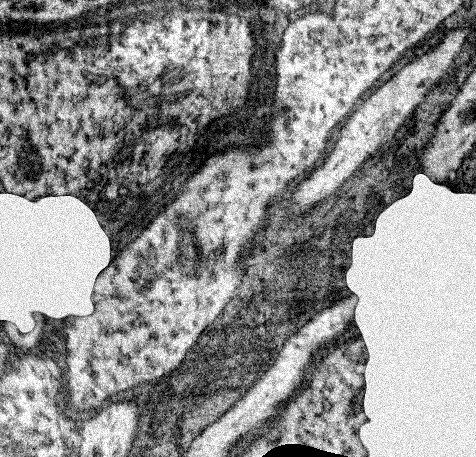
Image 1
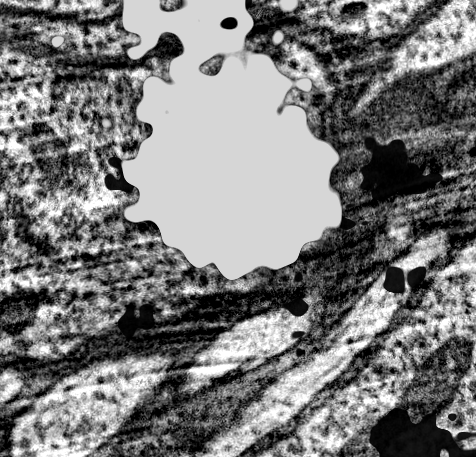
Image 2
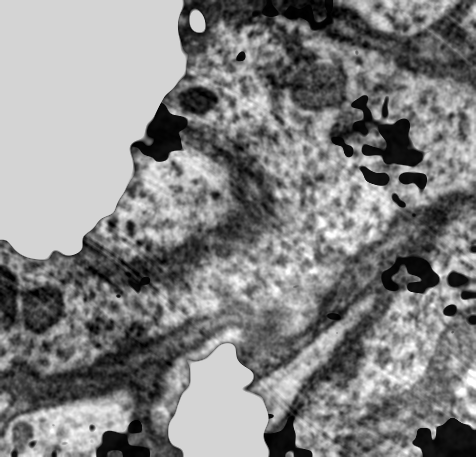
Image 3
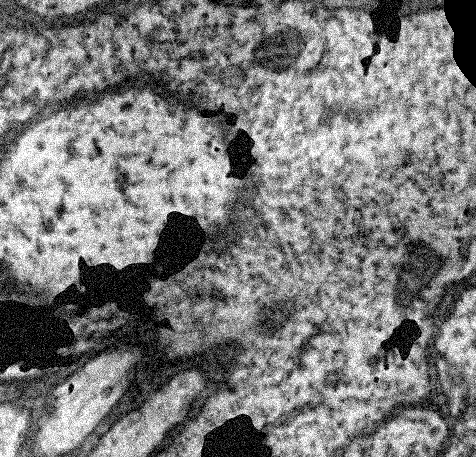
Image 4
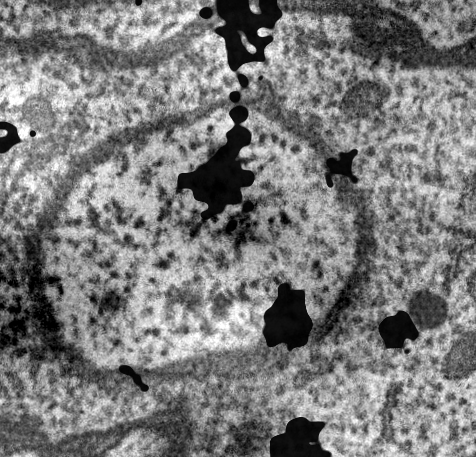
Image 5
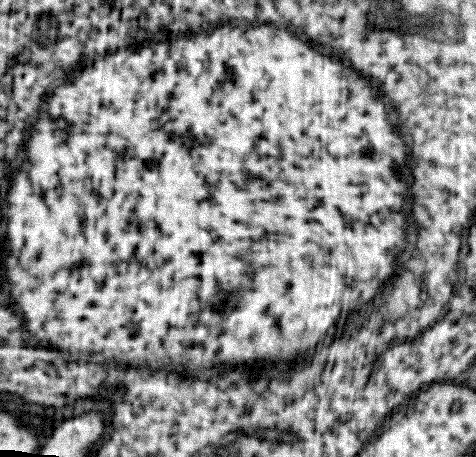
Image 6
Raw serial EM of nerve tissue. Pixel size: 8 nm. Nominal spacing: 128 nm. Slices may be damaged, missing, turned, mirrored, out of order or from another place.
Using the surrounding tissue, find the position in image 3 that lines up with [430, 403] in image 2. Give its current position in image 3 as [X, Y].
[434, 399]

